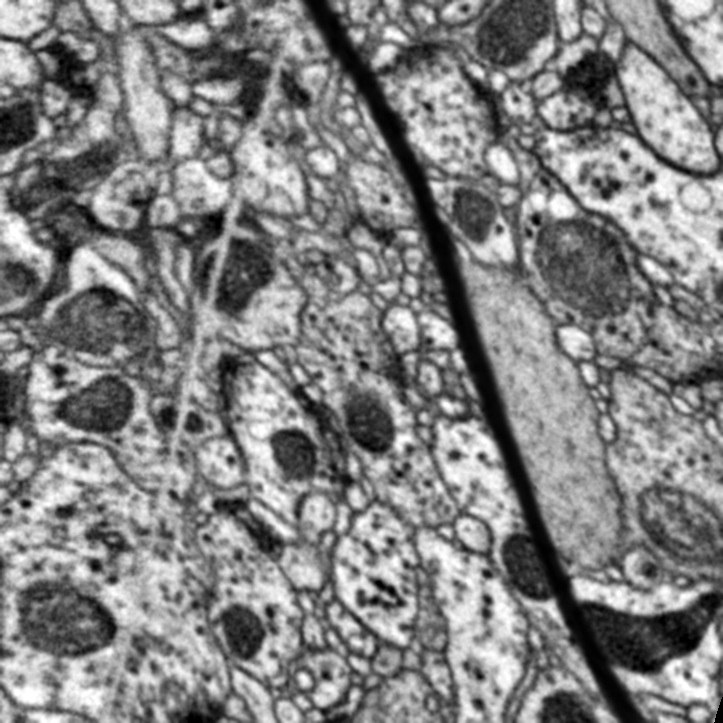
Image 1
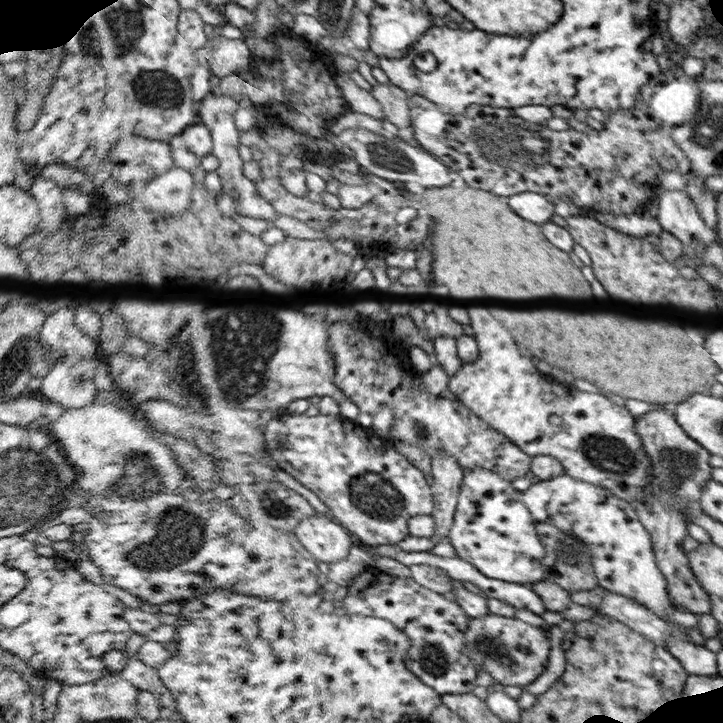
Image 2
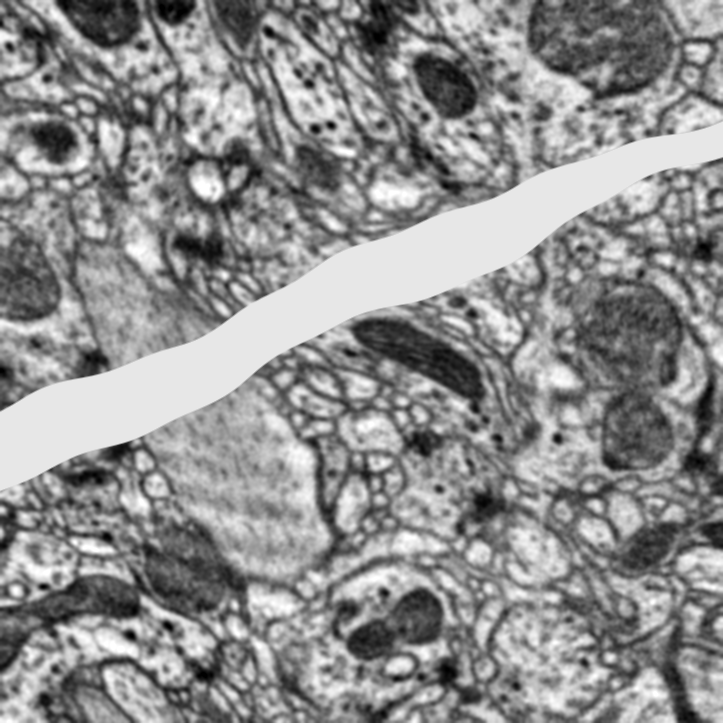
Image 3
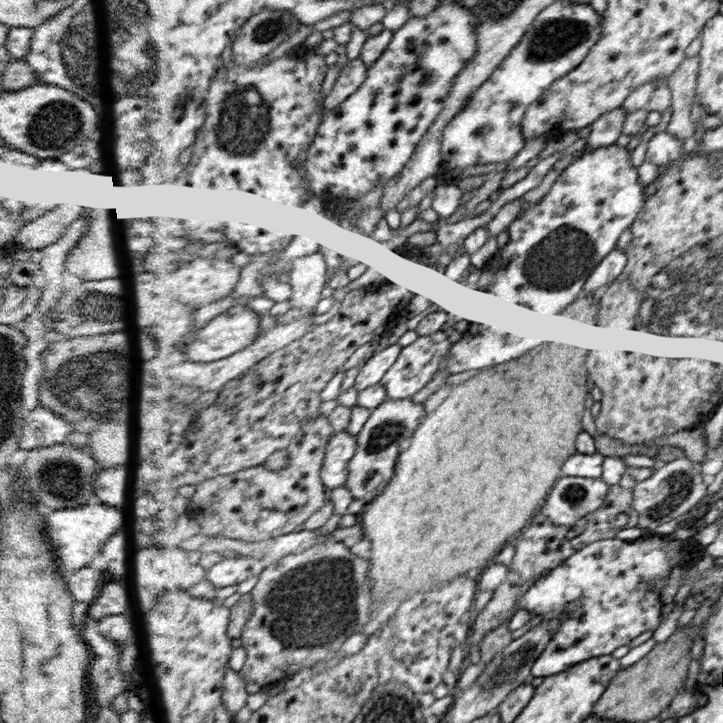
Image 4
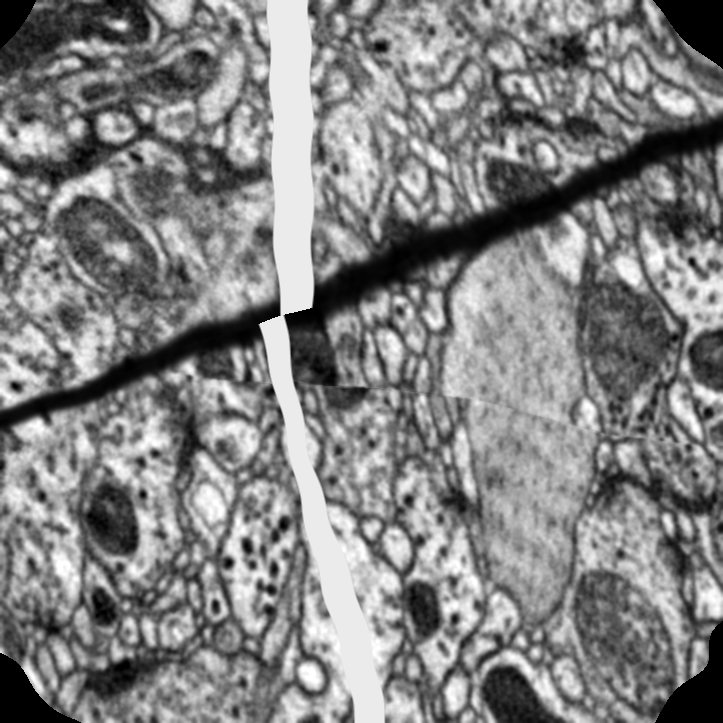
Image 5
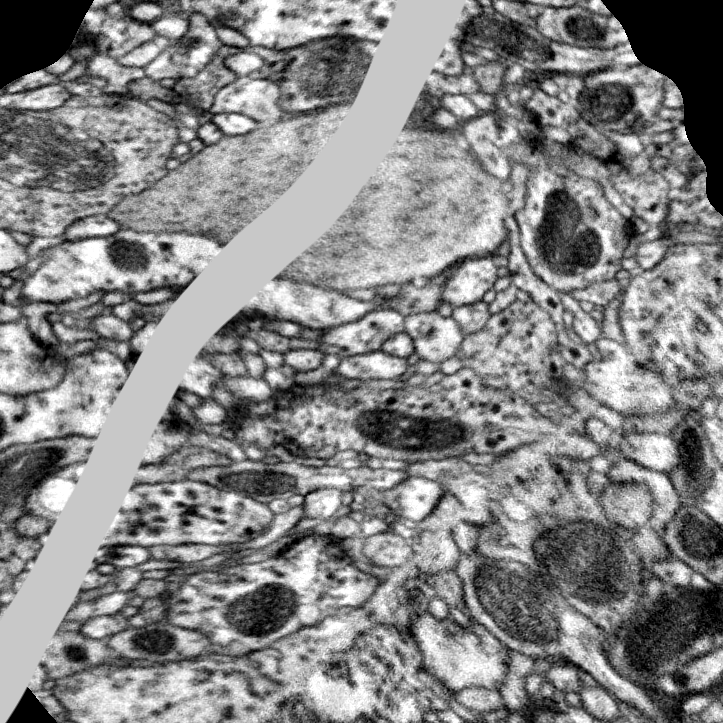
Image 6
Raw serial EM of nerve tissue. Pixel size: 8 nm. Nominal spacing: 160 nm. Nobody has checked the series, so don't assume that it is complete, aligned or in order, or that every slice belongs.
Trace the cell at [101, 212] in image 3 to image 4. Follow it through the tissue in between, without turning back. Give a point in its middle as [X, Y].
[614, 264]

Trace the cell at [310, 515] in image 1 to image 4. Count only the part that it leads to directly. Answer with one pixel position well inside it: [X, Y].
[308, 278]

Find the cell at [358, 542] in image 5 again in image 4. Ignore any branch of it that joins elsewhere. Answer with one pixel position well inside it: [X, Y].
[487, 131]

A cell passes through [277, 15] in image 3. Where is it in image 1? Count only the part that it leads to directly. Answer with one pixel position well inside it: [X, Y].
[373, 562]

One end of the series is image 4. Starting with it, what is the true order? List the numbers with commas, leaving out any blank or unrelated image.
4, 6, 3, 5, 1, 2

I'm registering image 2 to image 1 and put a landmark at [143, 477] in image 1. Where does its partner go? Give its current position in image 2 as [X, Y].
[264, 588]

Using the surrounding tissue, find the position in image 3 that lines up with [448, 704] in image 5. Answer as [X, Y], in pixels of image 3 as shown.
[104, 96]

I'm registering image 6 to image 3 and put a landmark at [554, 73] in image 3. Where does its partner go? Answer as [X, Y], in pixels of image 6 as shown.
[312, 705]

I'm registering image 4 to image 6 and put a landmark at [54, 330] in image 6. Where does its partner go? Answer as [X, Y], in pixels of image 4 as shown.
[568, 143]

